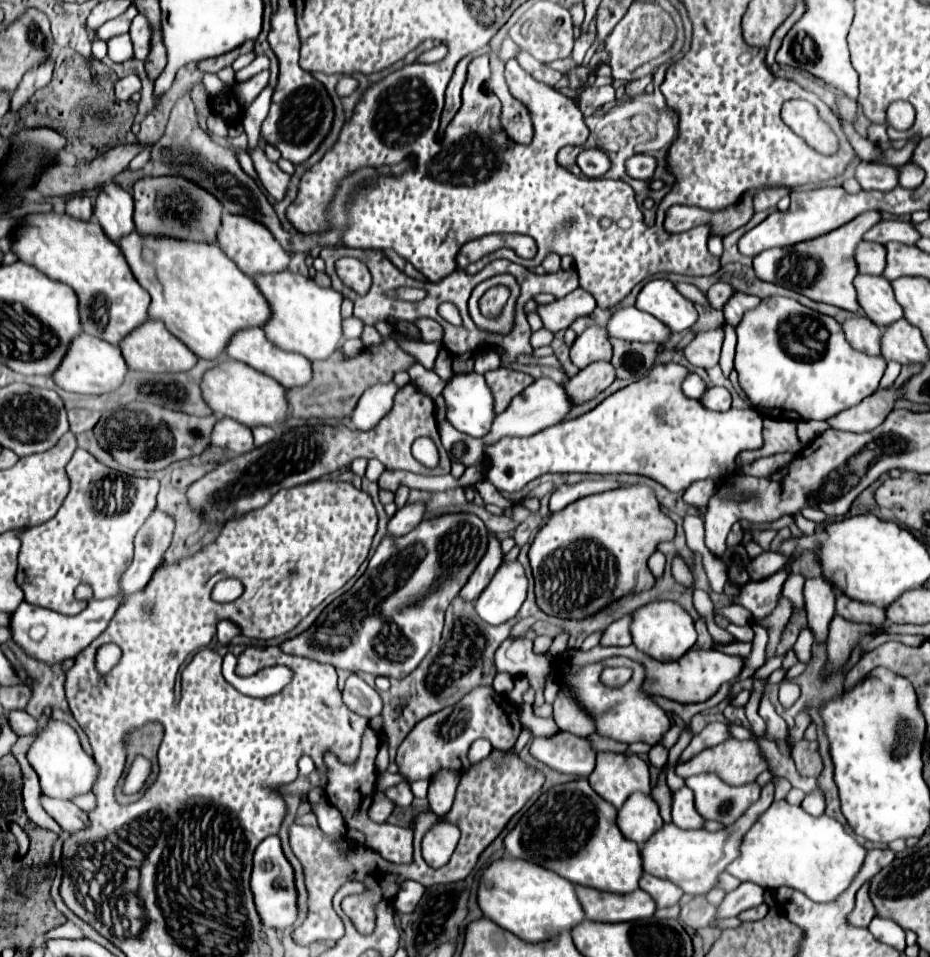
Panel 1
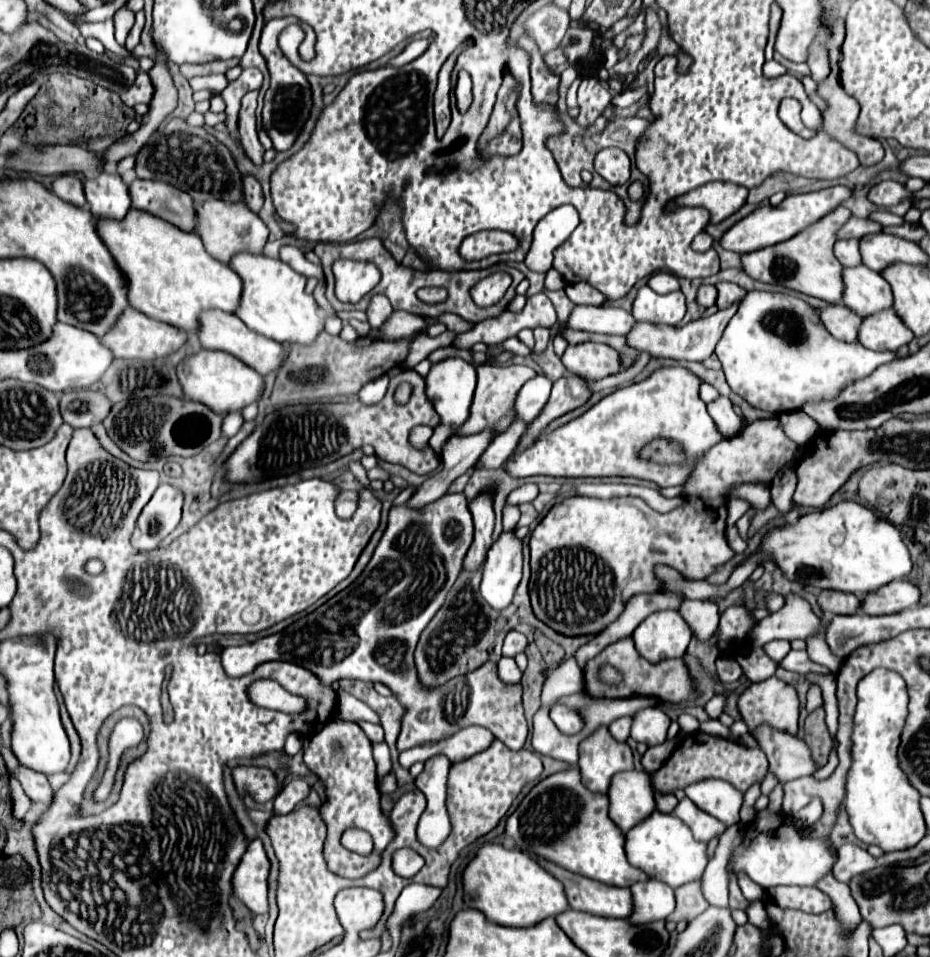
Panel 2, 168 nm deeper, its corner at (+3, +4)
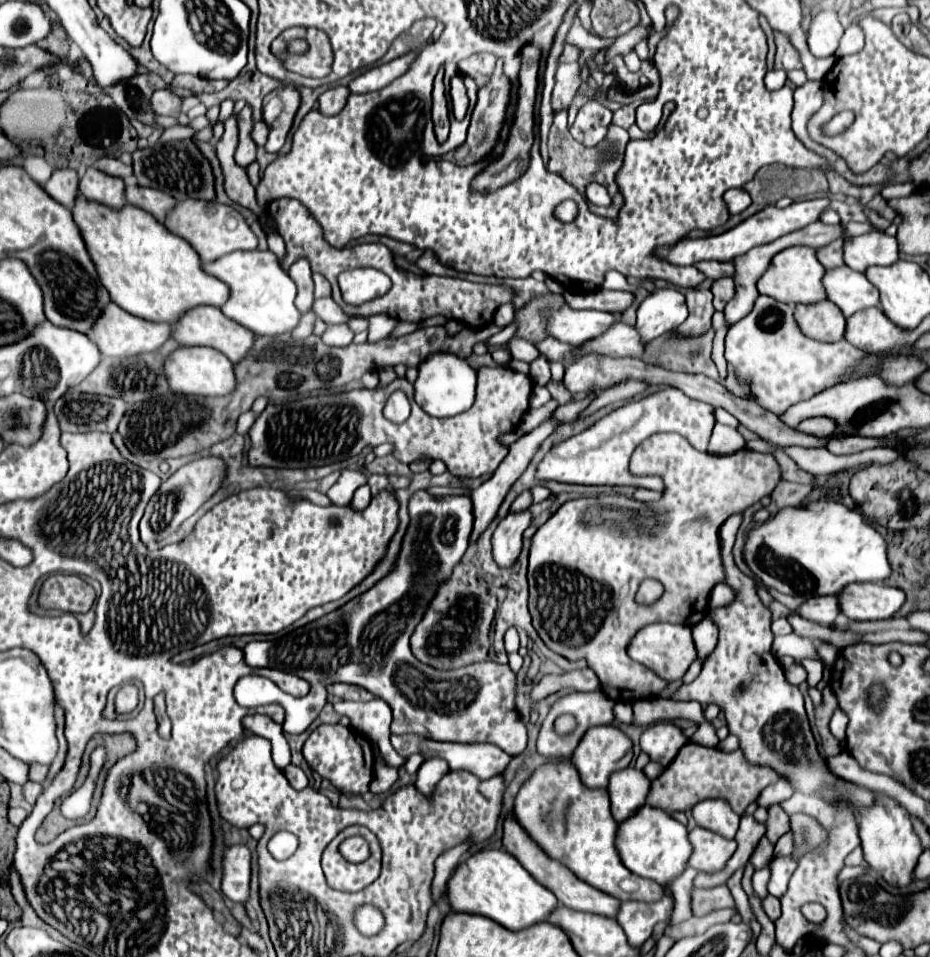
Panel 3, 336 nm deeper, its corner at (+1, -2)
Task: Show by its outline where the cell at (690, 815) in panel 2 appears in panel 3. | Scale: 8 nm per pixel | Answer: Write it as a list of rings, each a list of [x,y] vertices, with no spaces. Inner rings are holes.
[[[695,825],[689,831],[689,839],[693,845],[693,855],[689,859],[689,867],[699,871],[719,871],[725,867],[729,857],[735,853],[737,843],[733,839],[725,839],[719,833],[707,831],[705,827]]]

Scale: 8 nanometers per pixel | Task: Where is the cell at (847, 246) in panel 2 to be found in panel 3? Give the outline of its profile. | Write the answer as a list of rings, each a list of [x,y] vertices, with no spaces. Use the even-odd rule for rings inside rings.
[[[837,239],[821,249],[817,249],[817,257],[825,269],[837,269],[843,267],[843,239]]]

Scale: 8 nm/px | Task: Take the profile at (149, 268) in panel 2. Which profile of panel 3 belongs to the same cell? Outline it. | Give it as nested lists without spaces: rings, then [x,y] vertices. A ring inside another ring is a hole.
[[[83,195],[77,197],[71,211],[103,287],[111,293],[111,301],[127,313],[153,323],[175,325],[191,307],[223,307],[229,299],[229,287],[203,271],[197,251],[185,239],[165,229],[151,213],[129,205],[111,211],[83,199]]]

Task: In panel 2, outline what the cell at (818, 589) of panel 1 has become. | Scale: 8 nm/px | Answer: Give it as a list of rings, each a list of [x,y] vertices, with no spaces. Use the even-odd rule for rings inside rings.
[[[813,635],[811,639],[807,639],[807,655],[809,655],[809,659],[811,659],[813,663],[825,665],[825,667],[829,667],[833,673],[837,673],[839,667],[841,667],[841,659],[839,659],[839,657],[833,657],[833,653],[829,651],[829,647],[827,647],[823,635]]]

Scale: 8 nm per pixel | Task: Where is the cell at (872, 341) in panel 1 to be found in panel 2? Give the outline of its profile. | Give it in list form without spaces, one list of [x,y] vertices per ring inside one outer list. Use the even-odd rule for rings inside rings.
[[[843,303],[837,305],[827,305],[823,309],[819,309],[819,317],[821,323],[825,325],[825,329],[841,341],[857,341],[857,329],[861,325],[861,317],[857,313],[853,313],[849,307],[845,307]]]

